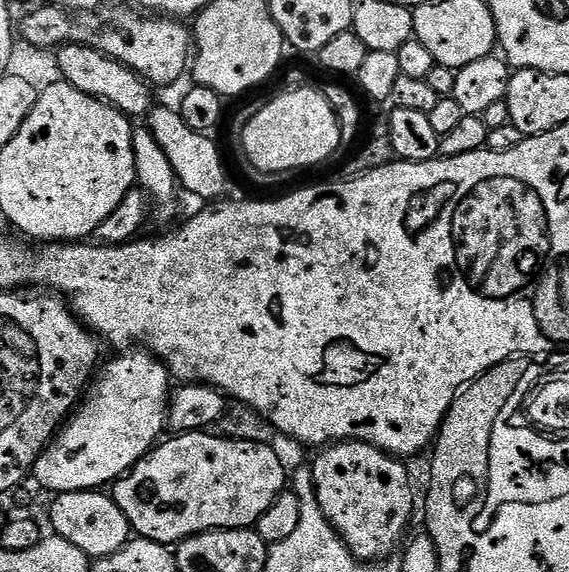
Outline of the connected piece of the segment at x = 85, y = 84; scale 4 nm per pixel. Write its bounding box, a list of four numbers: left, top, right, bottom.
[57,44,152,116]

